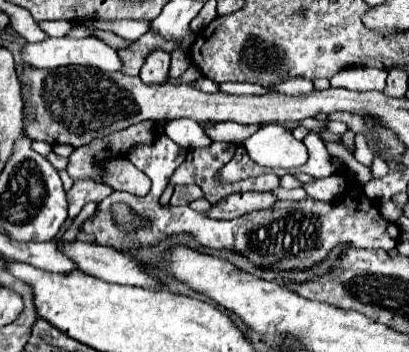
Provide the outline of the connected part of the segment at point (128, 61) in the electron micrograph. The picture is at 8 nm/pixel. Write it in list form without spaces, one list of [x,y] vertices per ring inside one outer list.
[[[145,33],[145,35],[139,37],[129,49],[119,51],[119,55],[123,57],[123,69],[121,69],[121,71],[123,71],[125,75],[139,77],[139,69],[143,67],[143,61],[147,59],[147,55],[149,55],[151,51],[161,49],[171,53],[177,48],[179,48],[179,43],[173,43],[166,39],[159,39],[159,35]]]

